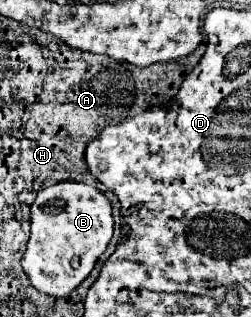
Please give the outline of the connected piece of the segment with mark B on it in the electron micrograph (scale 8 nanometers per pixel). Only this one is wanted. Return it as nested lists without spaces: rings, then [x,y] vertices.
[[[57,182],[43,188],[31,206],[31,238],[23,268],[31,284],[49,296],[67,296],[93,270],[113,236],[111,202],[105,192],[81,182]]]

